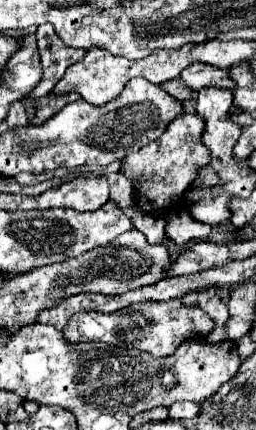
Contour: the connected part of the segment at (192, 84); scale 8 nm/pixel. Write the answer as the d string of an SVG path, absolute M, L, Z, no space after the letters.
M190 65L190 69L184 69L180 73L180 79L192 91L200 91L206 87L230 89L230 85L234 85L234 81L230 81L228 71L214 69L212 65Z

